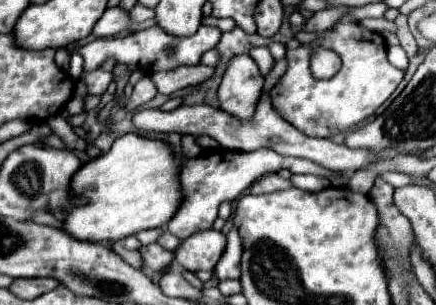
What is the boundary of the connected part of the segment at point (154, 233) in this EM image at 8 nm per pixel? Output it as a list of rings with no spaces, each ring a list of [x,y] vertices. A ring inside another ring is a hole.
[[[165,226],[163,228],[155,228],[155,230],[143,230],[143,232],[137,234],[137,238],[139,238],[141,244],[153,244],[153,242],[159,240],[159,236],[163,234],[163,230],[165,230]]]

